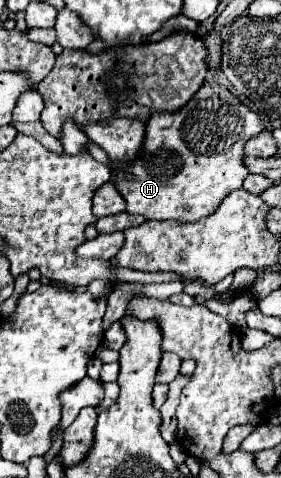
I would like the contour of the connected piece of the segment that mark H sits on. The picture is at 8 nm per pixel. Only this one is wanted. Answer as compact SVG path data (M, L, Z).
M205 81L205 85L193 95L193 101L179 109L177 113L153 113L145 127L145 141L141 147L139 157L131 163L123 161L109 161L113 171L123 171L127 175L113 175L113 183L121 197L127 203L129 215L142 215L147 220L173 219L173 221L199 221L207 217L221 205L221 201L241 189L249 169L245 167L245 143L259 135L265 129L261 117L243 105L227 87L219 85L217 81Z

